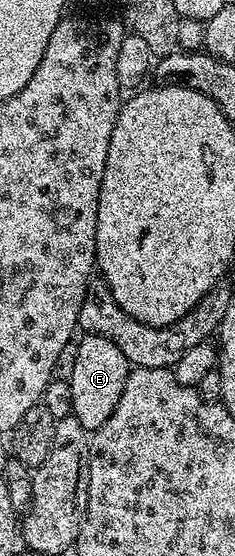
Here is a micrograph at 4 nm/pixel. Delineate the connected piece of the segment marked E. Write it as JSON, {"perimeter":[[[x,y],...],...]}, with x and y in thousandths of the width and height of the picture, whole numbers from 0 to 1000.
{"perimeter":[[[362,601],[332,615],[332,644],[315,647],[315,671],[294,678],[306,709],[306,743],[349,757],[349,772],[400,777],[485,743],[485,728],[502,728],[502,714],[519,714],[519,700],[536,700],[536,678],[553,656],[536,642],[519,642],[519,628],[430,603]]]}

